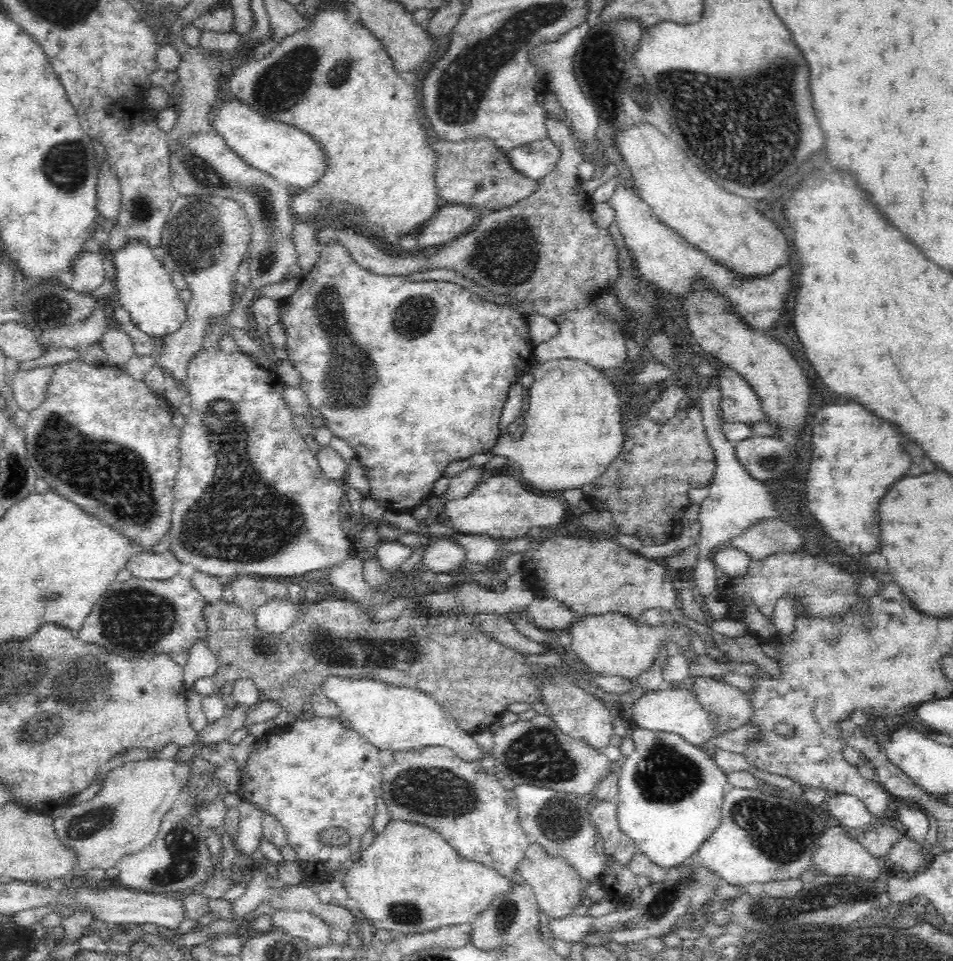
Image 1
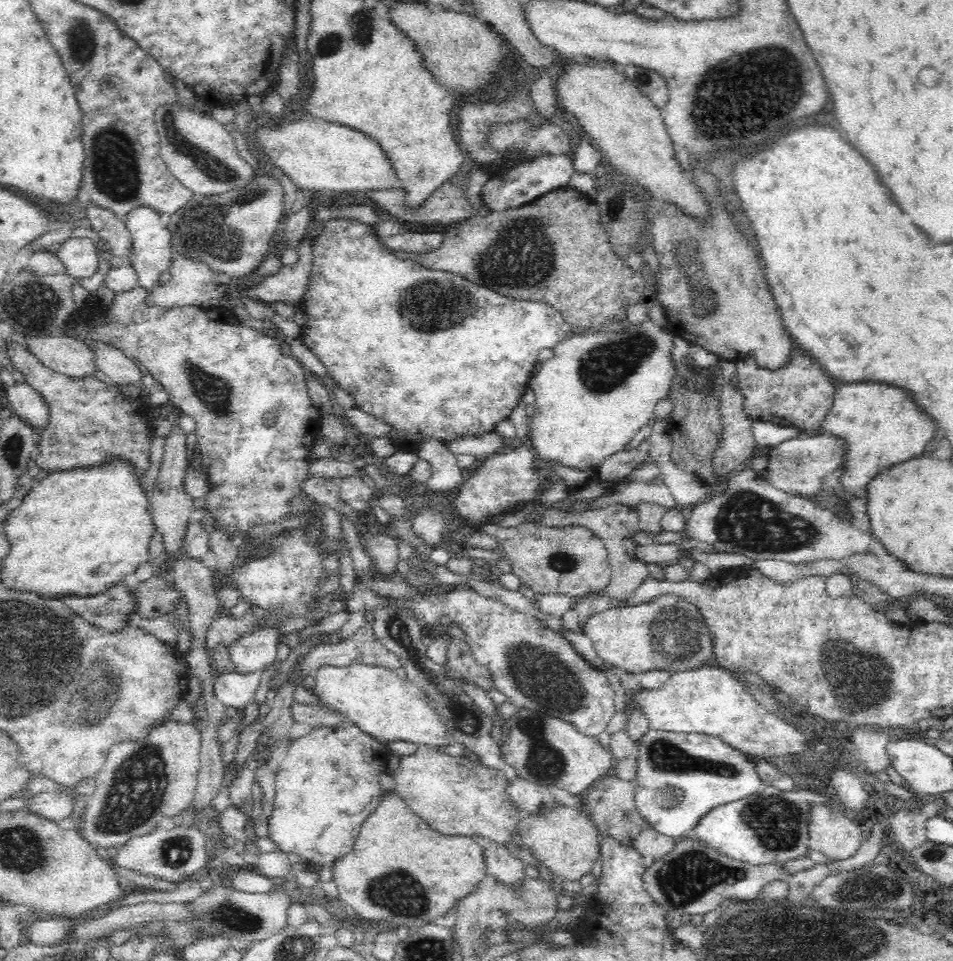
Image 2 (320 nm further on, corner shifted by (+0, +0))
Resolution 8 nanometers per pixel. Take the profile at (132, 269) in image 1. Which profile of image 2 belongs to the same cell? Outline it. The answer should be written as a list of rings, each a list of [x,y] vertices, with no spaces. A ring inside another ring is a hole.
[[[142,206],[132,210],[128,216],[124,217],[127,229],[132,233],[132,256],[128,263],[136,269],[138,273],[138,286],[151,289],[159,284],[160,275],[169,270],[171,265],[172,235],[167,225],[162,223],[161,215],[150,206]]]

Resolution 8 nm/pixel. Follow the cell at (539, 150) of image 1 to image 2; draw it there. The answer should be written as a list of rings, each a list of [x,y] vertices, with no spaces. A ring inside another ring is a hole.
[[[546,154],[546,156],[522,158],[522,162],[516,162],[512,168],[506,168],[506,170],[492,175],[485,182],[481,190],[481,202],[495,212],[519,208],[525,204],[531,204],[530,202],[534,202],[545,194],[566,188],[569,186],[569,180],[574,172],[571,154]]]

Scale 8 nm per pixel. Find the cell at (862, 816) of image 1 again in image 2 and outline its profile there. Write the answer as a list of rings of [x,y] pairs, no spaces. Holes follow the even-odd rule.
[[[835,768],[831,774],[830,786],[834,788],[832,796],[845,806],[846,813],[855,816],[864,808],[869,793],[862,779],[852,771],[844,768]]]

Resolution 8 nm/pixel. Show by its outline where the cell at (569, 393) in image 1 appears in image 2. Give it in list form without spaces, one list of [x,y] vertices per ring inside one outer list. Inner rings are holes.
[[[648,320],[640,324],[626,323],[618,332],[574,331],[559,342],[554,356],[539,364],[529,387],[535,394],[535,415],[529,425],[530,447],[544,461],[554,461],[578,470],[600,467],[605,459],[624,450],[634,436],[655,419],[654,409],[662,398],[668,397],[676,378],[672,362],[675,334],[667,327]]]

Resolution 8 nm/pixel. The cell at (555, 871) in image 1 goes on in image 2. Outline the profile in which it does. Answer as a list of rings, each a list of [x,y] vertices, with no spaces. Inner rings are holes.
[[[582,803],[577,807],[567,804],[558,805],[544,814],[528,814],[521,818],[517,828],[522,842],[531,850],[532,855],[559,880],[579,881],[585,874],[593,873],[593,867],[599,864],[601,856],[600,832],[594,826],[590,816],[584,811]]]

